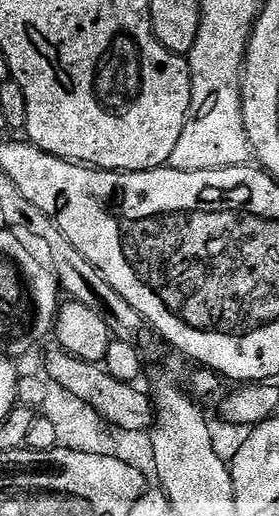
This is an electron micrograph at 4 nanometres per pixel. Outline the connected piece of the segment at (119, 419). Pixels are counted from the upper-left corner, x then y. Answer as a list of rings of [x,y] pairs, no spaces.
[[[64,351],[49,353],[45,357],[45,369],[48,380],[54,386],[69,391],[76,398],[93,407],[109,427],[120,432],[152,430],[155,420],[155,405],[136,384],[120,381],[106,373],[100,364],[70,357]]]

